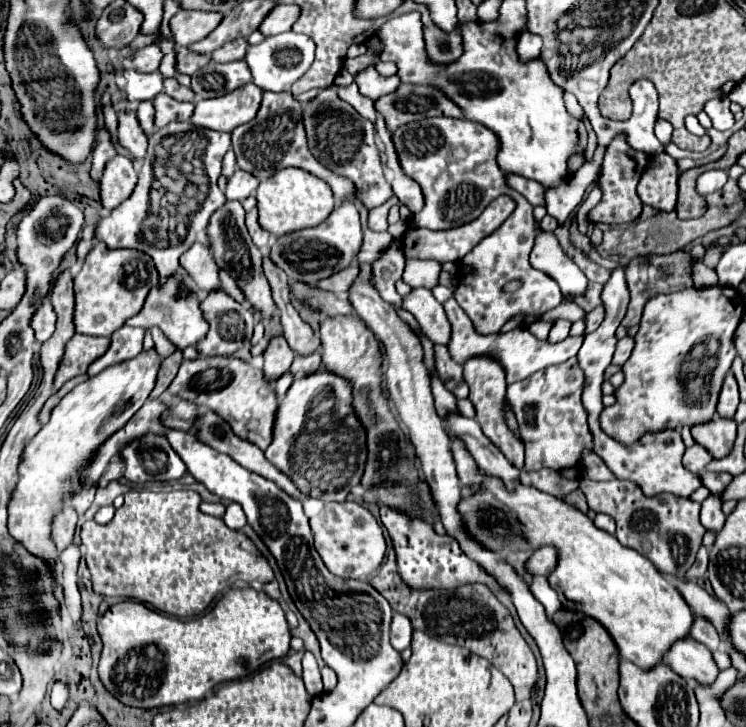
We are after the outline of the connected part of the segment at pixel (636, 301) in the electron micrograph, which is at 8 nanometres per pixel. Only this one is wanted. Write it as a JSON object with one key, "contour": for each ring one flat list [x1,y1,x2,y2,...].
{"contour":[[674,252,674,254,666,254,666,256,652,256,652,258,636,258,634,262,630,262,626,266,626,284,630,290,630,306,628,312,622,320,624,328,632,328,640,322,642,316,642,308,644,304,656,296,656,294,670,294,676,290,684,290,688,286,692,286,692,278,686,272,686,264,690,264,690,254,684,252]]}

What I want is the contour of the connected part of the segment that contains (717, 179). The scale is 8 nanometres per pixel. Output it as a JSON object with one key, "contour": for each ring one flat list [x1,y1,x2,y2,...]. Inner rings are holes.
{"contour":[[708,170,708,172,704,172,704,174,698,176,698,180,696,180,696,192,700,196,706,196,710,192,718,192,726,184,726,180,728,180,728,176,726,176,724,170]]}

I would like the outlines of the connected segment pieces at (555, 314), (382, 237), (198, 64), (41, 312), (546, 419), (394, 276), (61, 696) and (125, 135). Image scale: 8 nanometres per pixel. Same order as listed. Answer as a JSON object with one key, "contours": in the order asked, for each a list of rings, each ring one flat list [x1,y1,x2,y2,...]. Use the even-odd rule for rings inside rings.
{"contours":[[[562,302,562,304,560,304,558,308,554,308,552,312,542,314,542,318,538,318,538,320,542,320,542,322,552,322,552,320,558,320,558,318,568,318,568,320,576,322,576,320,584,318,584,310,582,310,580,306,576,306,574,302]],[[358,204,358,210,360,210,360,220,362,220,362,230,364,230,364,242,358,254,358,262,372,264,382,254,382,250,388,246,392,236,388,232,372,232,368,228,368,210,362,204]],[[176,46,176,72,180,72,180,74,188,74,188,76,192,76,194,72,198,72,202,66,206,66,208,62,210,62,210,58,208,56,204,56,204,54,194,54,194,52,190,52,190,50,186,50,184,46,180,48,180,46]],[[46,298,46,302,42,302,42,306,34,312,34,318,30,320,32,330,36,334,38,342,48,340,54,334,54,324,56,324,56,314,54,308,50,306,50,300]],[[576,358,538,370,526,380,508,386,508,402,518,418,520,434,526,444,526,470,580,466,580,452,592,448,592,434,586,424,586,412,580,402,584,374]],[[394,240,394,246,390,246,390,250,386,250,386,254,382,254,382,258,378,258,378,262,372,264,372,278,376,282,376,290,386,302,398,306,402,304,402,298,398,296,394,284,402,276,404,262,406,258,400,250,400,240]],[[54,684,54,688,52,688,52,694,50,694,50,702,52,702,52,706,56,708,56,710,62,710,64,708,64,704,66,704,66,700,68,700,68,688,66,688,66,684]],[[128,112,128,114,120,114,118,118,120,126,118,126,118,140,120,144,134,156,134,160,142,160,146,154,146,146,148,146,148,136,142,132,136,114]]]}

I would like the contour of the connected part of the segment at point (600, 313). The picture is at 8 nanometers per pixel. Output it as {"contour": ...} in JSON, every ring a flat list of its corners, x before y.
{"contour":[[602,306,594,308,592,312,588,312,588,314,586,314,586,334,588,334,588,332,594,332,594,330,600,326,602,318,604,318,604,308,602,308]]}

